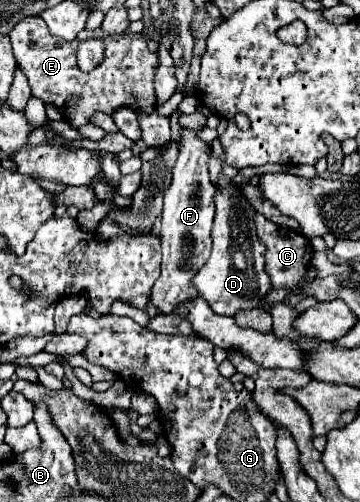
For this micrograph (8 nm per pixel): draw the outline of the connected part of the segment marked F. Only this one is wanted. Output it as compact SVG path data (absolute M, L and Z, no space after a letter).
M185 130L181 134L181 142L179 142L179 158L177 164L173 168L173 180L169 190L165 192L165 208L163 208L163 230L159 234L159 238L163 236L163 268L161 268L161 276L157 278L151 296L153 296L153 304L157 306L157 310L161 312L173 312L173 308L181 302L181 300L189 300L195 298L197 292L193 292L193 286L189 284L191 278L205 266L205 262L211 256L211 224L213 224L213 216L215 216L215 186L209 180L209 172L207 172L207 150L209 144L201 142L197 138L197 134L193 130Z

